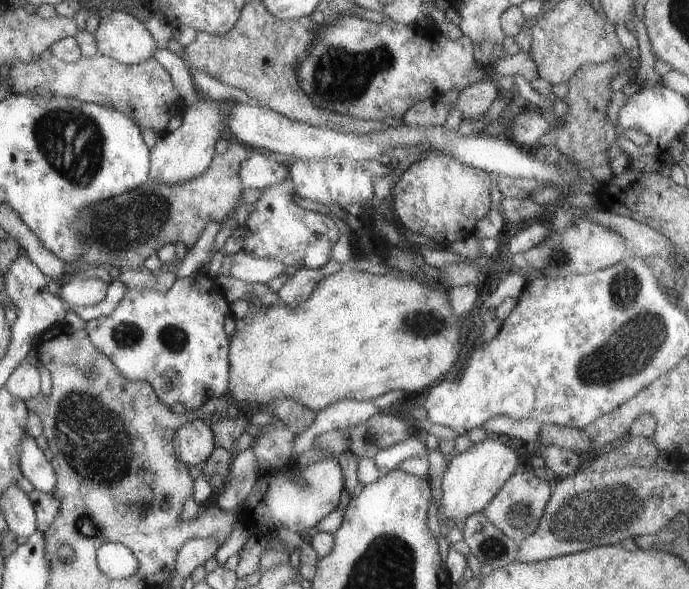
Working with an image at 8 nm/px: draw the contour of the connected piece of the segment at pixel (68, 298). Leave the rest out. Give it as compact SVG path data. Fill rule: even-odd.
M67 278L60 284L58 297L68 306L87 307L97 304L105 296L107 287L99 278Z

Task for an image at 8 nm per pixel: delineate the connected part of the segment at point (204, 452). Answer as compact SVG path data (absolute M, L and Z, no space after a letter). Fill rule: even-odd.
M189 420L177 428L172 440L175 458L187 468L200 466L213 452L214 442L210 426L204 420Z

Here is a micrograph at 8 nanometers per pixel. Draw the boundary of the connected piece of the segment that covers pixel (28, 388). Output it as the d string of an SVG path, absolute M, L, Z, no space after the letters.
M23 359L12 371L3 388L9 392L13 398L30 400L39 394L39 372L37 368Z

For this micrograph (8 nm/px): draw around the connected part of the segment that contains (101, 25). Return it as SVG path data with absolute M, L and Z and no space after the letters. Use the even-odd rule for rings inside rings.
M111 10L100 17L93 35L99 55L126 65L151 58L157 48L145 25L124 10Z

